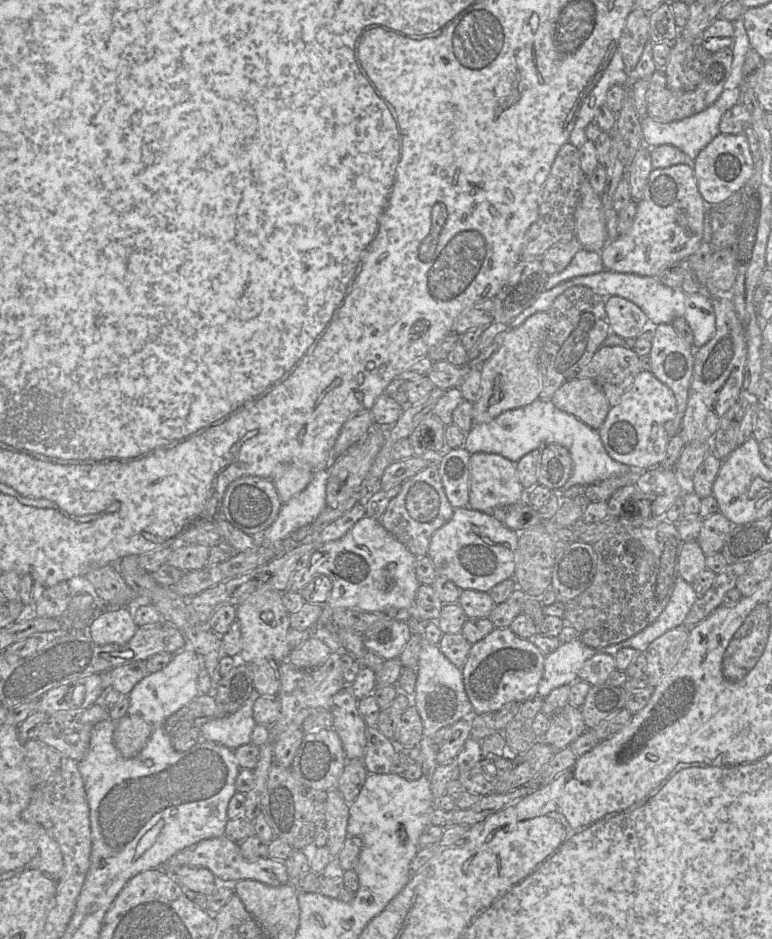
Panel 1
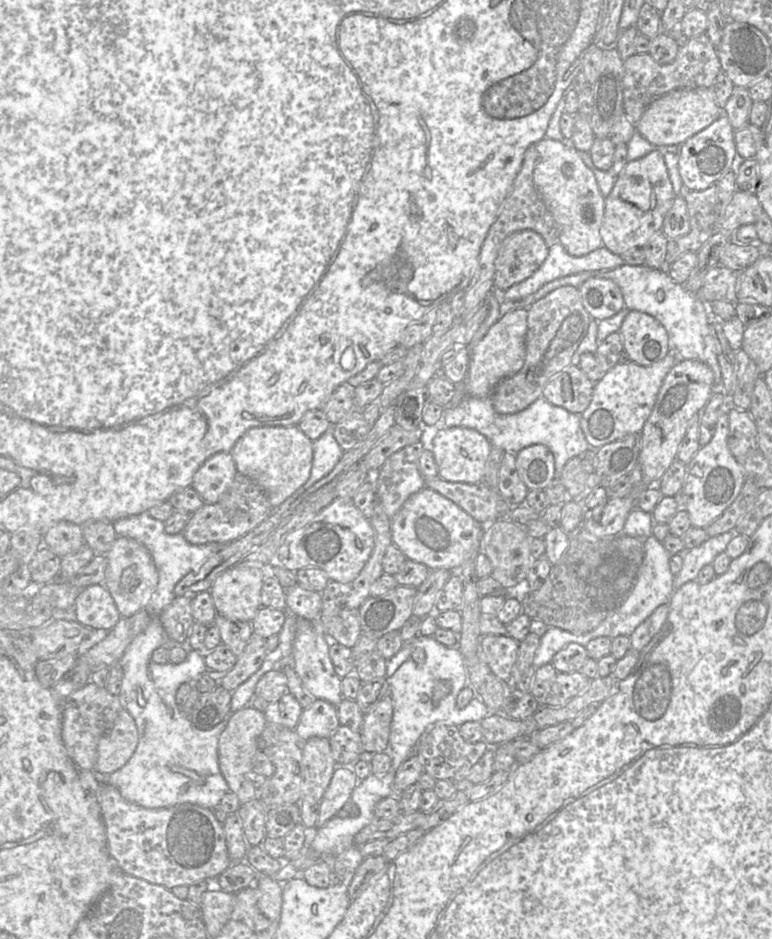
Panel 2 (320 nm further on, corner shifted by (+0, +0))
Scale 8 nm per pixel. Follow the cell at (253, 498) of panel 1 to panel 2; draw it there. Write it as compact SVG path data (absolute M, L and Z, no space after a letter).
M221 451L210 456L195 472L192 487L204 503L216 503L232 483L237 472L230 452Z

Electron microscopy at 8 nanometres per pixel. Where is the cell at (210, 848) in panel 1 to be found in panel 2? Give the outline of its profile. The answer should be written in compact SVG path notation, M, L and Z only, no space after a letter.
M104 779L99 788L99 804L106 827L109 854L124 873L171 890L201 880L216 879L232 865L223 824L209 808L188 802L165 808L145 808L125 800L119 790Z

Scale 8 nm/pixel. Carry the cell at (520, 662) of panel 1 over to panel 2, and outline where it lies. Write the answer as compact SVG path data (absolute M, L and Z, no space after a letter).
M485 635L481 638L483 659L499 679L509 682L509 686L519 643L509 635Z

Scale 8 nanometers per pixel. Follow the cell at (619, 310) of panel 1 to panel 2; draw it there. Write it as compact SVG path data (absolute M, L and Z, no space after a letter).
M591 277L578 289L584 308L594 320L610 318L626 307L619 286L610 279Z

